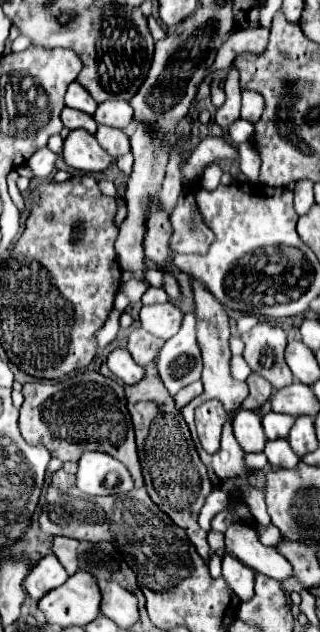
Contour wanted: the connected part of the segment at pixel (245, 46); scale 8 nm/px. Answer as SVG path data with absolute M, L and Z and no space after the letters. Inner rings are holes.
M254 27L254 29L238 29L236 33L230 35L230 39L218 49L218 57L216 63L210 67L209 74L220 69L230 69L232 61L238 53L242 51L252 51L252 53L260 53L264 51L268 43L268 29L264 27Z

